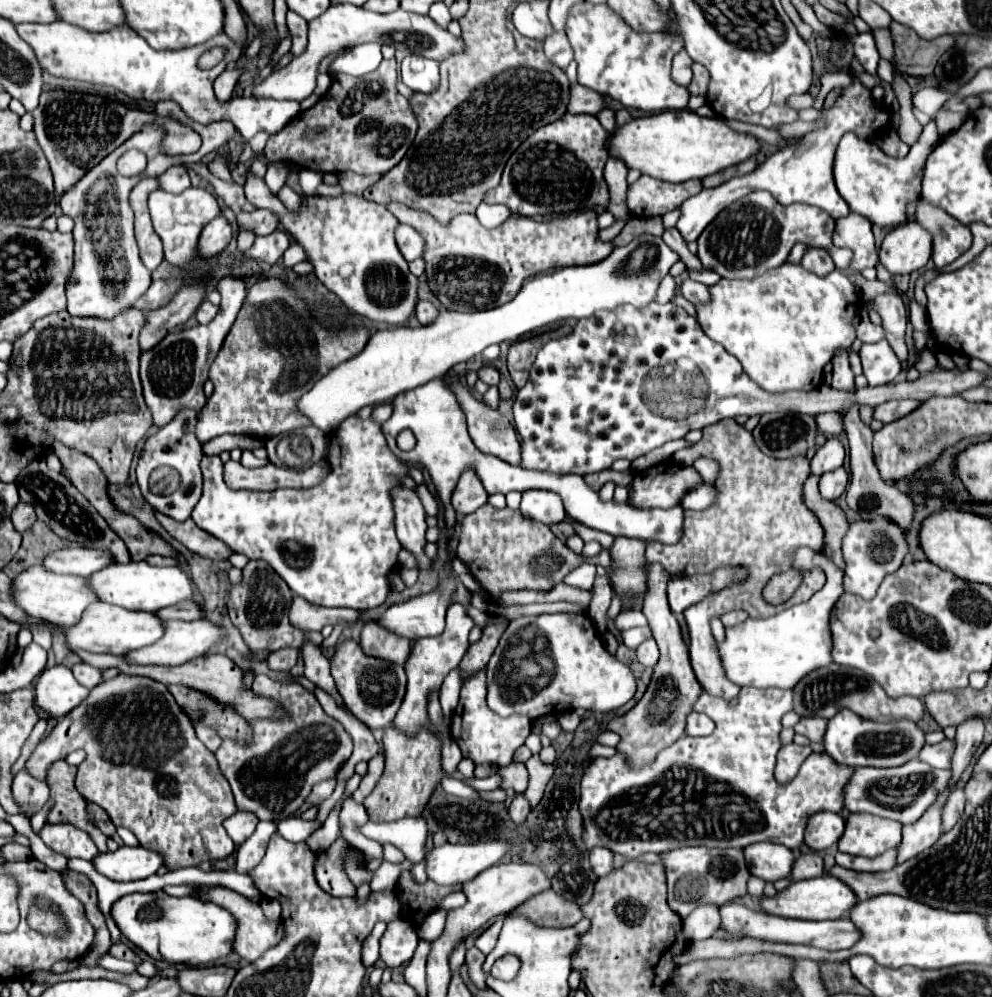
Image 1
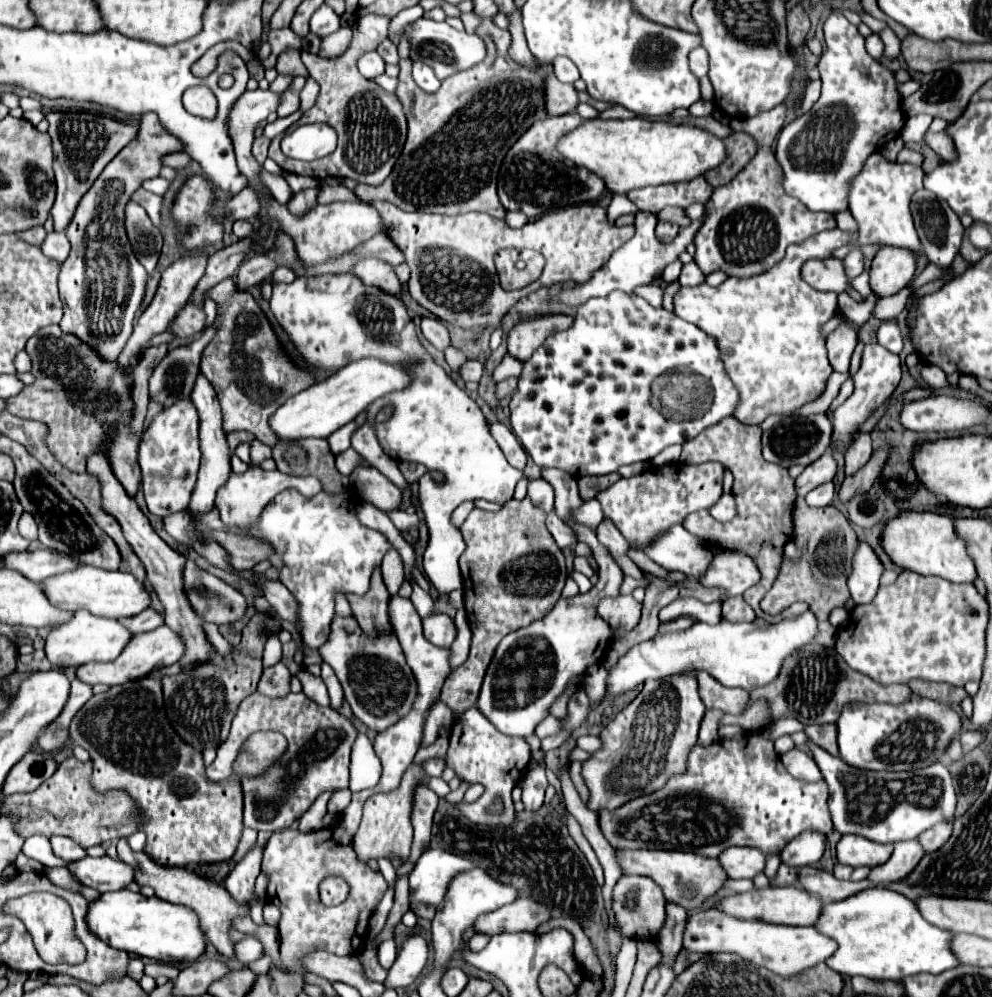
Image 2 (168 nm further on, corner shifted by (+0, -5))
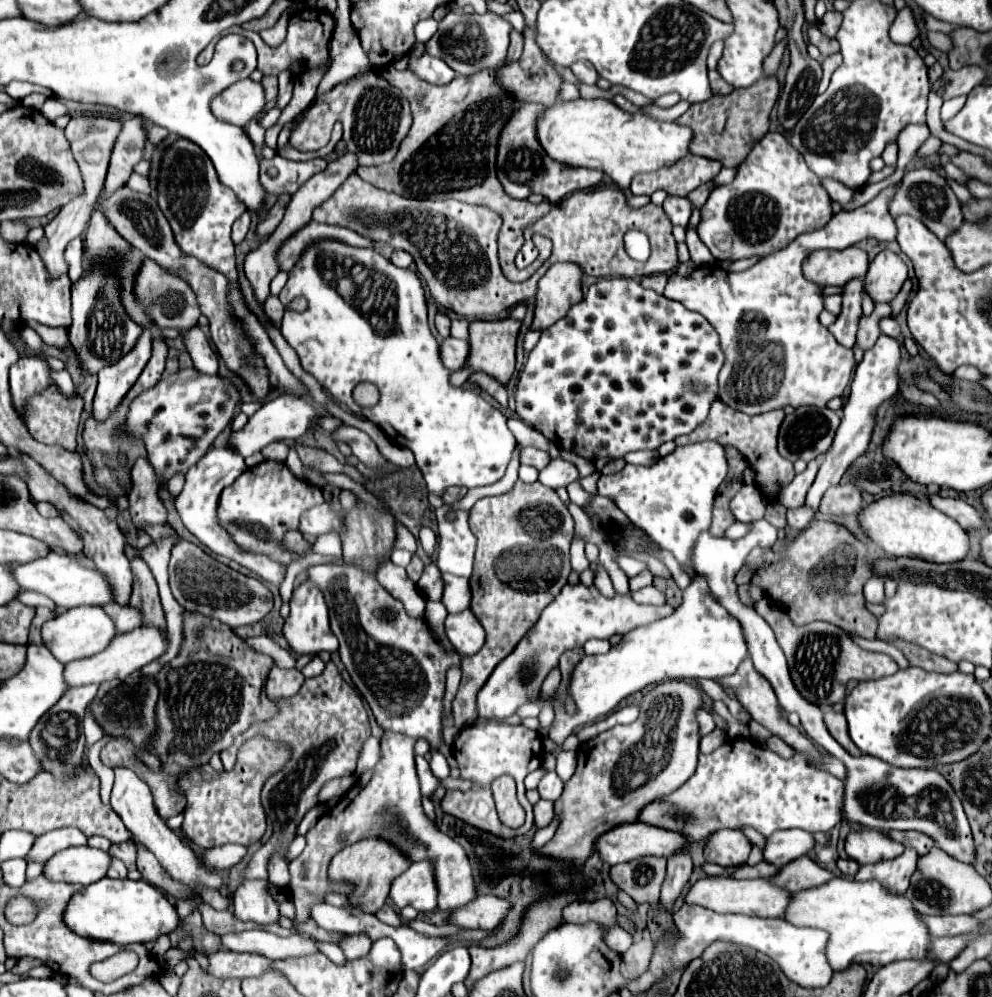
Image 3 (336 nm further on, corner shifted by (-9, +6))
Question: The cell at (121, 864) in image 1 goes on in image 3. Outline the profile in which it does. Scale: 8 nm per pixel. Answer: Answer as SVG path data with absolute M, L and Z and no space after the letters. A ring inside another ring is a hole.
M71 847L45 861L43 875L49 881L91 885L105 877L109 861L111 857L105 851L91 847Z

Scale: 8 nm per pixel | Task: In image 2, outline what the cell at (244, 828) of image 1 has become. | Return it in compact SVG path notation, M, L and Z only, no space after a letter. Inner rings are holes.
M244 828L244 832L242 832L242 838L240 838L240 844L238 844L238 848L236 848L236 854L234 854L234 862L238 862L246 852L248 852L248 848L256 842L256 836L258 836L258 832L256 830L250 830L250 828Z

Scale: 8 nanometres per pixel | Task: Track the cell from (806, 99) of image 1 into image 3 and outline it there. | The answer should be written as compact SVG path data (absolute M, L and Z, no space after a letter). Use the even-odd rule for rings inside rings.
M767 133L747 155L733 183L719 185L711 191L707 203L701 207L701 221L697 233L709 247L717 261L745 259L753 255L769 255L787 247L797 235L821 229L827 223L827 211L831 211L831 197L821 185L819 177L805 165L803 155L791 147L781 133Z

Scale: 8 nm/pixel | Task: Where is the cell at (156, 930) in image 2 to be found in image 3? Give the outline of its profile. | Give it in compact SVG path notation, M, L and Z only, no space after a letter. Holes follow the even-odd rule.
M103 877L77 891L63 911L63 921L73 933L79 933L81 937L117 945L149 943L161 935L169 935L179 925L177 911L161 889L149 885L147 881L109 877Z

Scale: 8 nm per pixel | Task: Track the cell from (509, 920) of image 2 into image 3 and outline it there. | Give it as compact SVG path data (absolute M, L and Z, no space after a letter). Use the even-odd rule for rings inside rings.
M475 897L467 905L455 909L449 917L449 921L463 929L495 929L507 915L509 903L499 897Z

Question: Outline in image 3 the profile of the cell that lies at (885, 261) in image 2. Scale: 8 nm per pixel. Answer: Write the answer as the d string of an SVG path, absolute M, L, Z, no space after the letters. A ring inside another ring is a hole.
M885 249L869 263L863 289L873 299L873 303L889 303L899 293L905 279L907 279L905 261L897 253Z

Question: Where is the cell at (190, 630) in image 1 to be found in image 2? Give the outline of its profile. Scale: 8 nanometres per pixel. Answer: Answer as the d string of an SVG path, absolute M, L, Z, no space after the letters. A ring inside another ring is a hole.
M160 626L156 630L150 632L142 632L136 634L134 640L130 640L130 644L126 646L126 652L122 652L122 656L118 656L112 662L90 662L78 668L78 678L90 686L94 684L108 684L108 686L116 686L116 684L124 684L130 680L138 680L142 676L148 676L150 672L164 668L164 666L172 666L176 664L182 656L184 656L184 642L180 638L178 632L174 632L168 626Z

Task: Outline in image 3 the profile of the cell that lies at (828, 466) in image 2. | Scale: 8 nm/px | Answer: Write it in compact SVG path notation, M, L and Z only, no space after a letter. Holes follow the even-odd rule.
M815 459L815 461L811 461L811 463L807 465L807 469L805 469L803 473L795 475L795 479L793 479L789 485L785 485L785 489L783 489L781 495L779 495L779 501L781 501L787 509L797 509L797 507L803 505L805 495L807 495L807 491L809 491L809 487L811 487L813 479L815 479L815 475L817 475L817 469L819 469L819 461Z

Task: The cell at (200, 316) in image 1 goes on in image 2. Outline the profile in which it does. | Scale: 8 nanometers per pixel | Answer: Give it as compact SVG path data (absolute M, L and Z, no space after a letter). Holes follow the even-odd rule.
M186 304L184 310L176 316L176 320L172 322L172 332L180 338L188 338L194 336L198 332L202 332L206 326L206 314L202 308L194 308L192 304Z

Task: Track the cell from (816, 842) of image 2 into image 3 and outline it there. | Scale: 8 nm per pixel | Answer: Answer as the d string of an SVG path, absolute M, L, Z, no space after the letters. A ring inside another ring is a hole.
M799 829L791 831L775 831L771 837L765 839L763 861L771 861L777 869L793 861L795 857L805 855L813 847L813 835L803 833Z

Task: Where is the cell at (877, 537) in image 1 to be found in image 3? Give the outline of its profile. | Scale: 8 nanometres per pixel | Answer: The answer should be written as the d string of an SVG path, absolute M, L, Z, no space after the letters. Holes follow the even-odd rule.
M871 577L865 583L865 601L881 605L883 599L885 599L885 595L883 595L883 579L881 577Z

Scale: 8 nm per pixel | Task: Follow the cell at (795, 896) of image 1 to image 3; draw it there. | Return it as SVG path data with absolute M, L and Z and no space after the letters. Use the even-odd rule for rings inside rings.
M727 875L719 877L703 877L699 879L685 895L687 905L701 905L717 913L743 913L743 915L755 915L755 917L783 917L789 901L789 893L783 889L777 889L767 879L731 879Z

